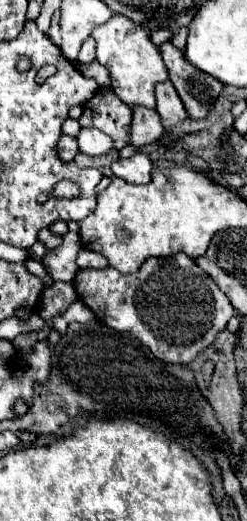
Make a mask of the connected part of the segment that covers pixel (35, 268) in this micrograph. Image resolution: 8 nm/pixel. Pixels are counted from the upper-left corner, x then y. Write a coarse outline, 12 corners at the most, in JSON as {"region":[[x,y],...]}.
{"region":[[29,258],[24,265],[43,281],[44,288],[54,281],[40,262]]}

